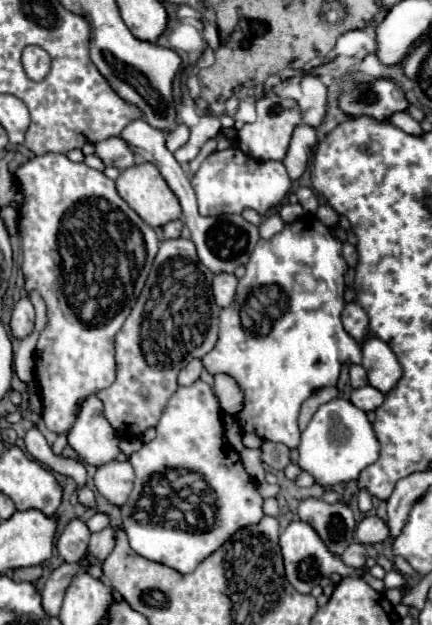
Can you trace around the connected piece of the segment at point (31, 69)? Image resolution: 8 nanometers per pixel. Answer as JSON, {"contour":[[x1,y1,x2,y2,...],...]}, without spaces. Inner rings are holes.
{"contour":[[27,46,23,50,23,66,25,66,25,72,29,78,33,80,43,80,51,68,51,58,49,54,39,48,39,46]]}

